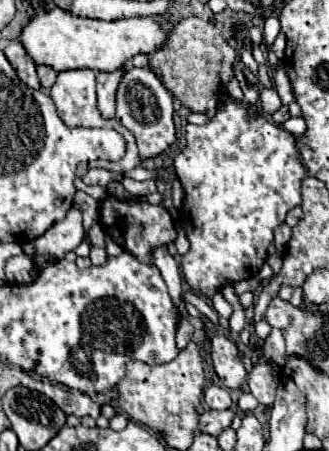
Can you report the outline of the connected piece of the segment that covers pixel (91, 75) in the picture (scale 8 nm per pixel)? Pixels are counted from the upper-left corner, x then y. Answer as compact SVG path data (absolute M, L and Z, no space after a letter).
M81 68L81 70L67 70L67 72L59 72L57 74L57 82L53 84L51 88L51 98L55 102L55 108L61 116L61 120L67 124L67 126L85 126L85 128L115 128L117 132L123 134L123 138L127 140L127 154L119 160L119 162L107 162L102 159L89 162L89 168L105 168L105 170L111 170L111 172L119 172L119 168L123 172L127 170L133 170L135 166L141 164L141 156L139 156L139 150L137 150L137 144L135 144L135 136L117 120L117 118L103 118L99 108L97 108L97 94L95 94L95 70L91 68Z

